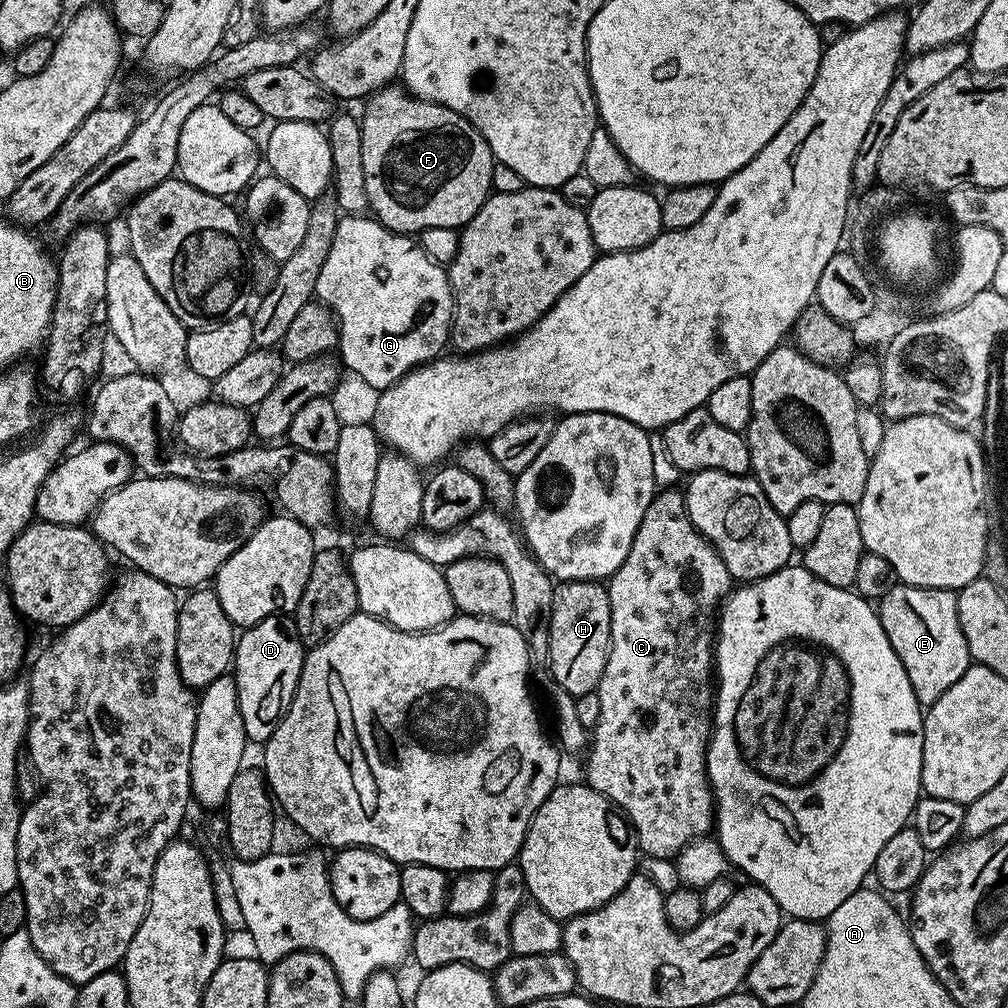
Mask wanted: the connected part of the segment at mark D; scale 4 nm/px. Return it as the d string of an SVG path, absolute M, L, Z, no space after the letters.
M291 615L262 618L262 622L239 633L234 653L234 675L242 726L246 726L249 741L263 745L280 725L280 719L288 711L296 693L305 655L306 645L296 633L296 621Z

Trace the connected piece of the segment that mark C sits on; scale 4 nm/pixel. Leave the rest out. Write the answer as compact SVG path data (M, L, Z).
M660 490L652 497L650 506L646 506L646 514L642 514L642 522L638 526L638 530L634 534L634 542L630 542L630 554L626 554L626 562L622 562L622 566L618 566L618 570L613 576L608 577L606 581L608 597L610 598L610 638L608 639L608 657L606 658L606 666L602 670L602 678L600 685L596 688L598 694L598 718L596 719L595 728L590 732L590 747L586 753L588 759L588 776L586 783L594 790L598 790L607 798L619 811L623 812L633 833L634 839L638 845L639 851L645 857L656 856L659 859L675 858L680 855L681 850L688 845L690 840L703 837L704 832L713 827L714 824L714 801L708 783L708 775L706 773L706 753L708 751L708 737L712 731L712 714L714 711L714 620L708 615L715 613L721 607L722 601L733 591L734 581L732 576L726 570L726 562L722 562L722 558L716 553L716 548L700 531L694 527L688 520L688 511L684 505L684 493L680 490Z

